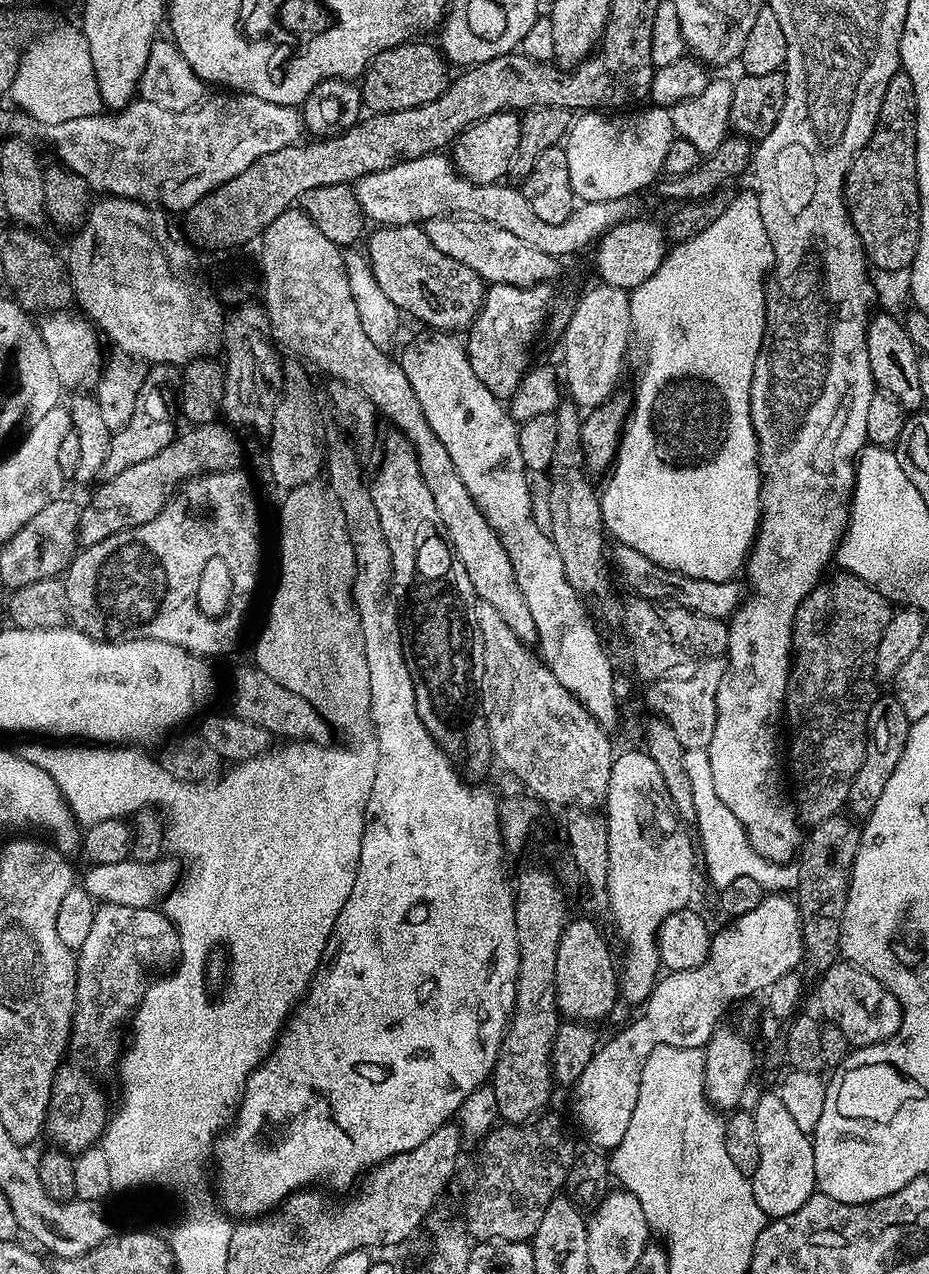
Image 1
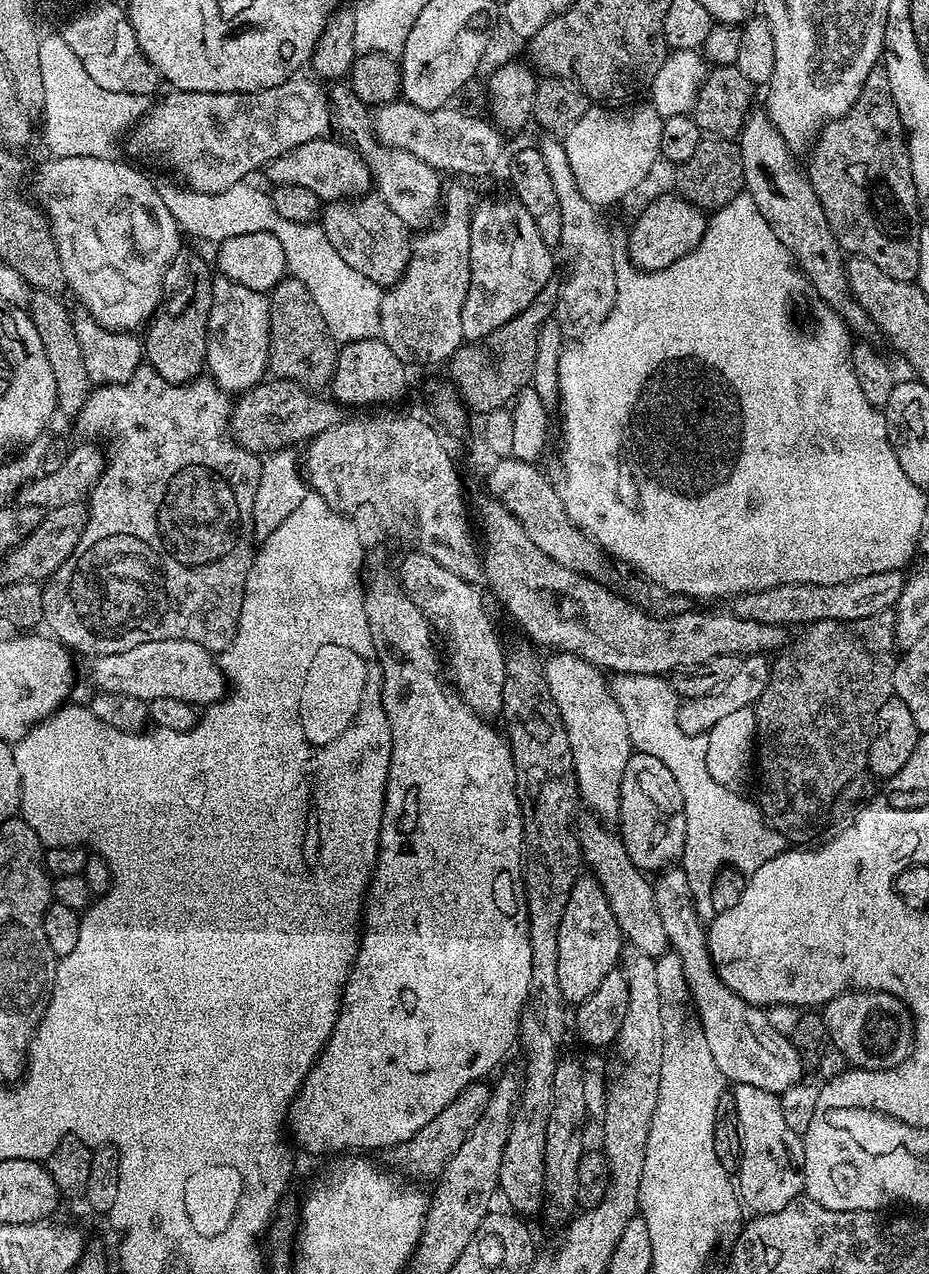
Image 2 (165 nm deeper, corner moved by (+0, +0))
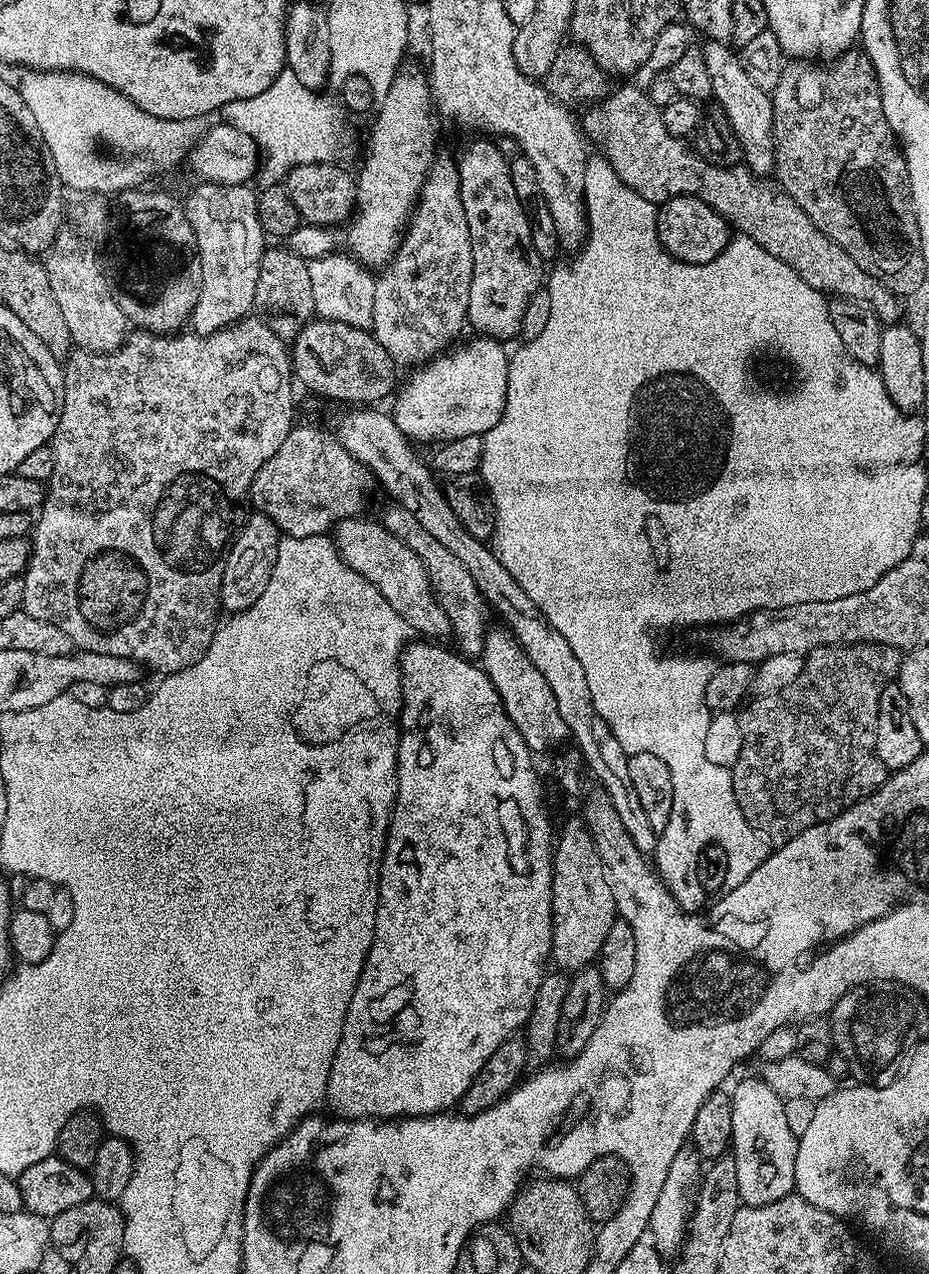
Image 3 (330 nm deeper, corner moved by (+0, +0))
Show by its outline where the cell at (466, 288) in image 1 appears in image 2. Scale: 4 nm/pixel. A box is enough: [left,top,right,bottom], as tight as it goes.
[322,195,410,290]

